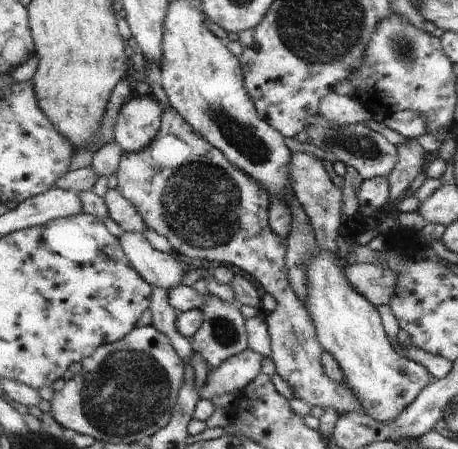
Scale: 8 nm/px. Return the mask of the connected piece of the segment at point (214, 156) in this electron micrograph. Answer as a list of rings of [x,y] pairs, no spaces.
[[[167,106],[162,115],[162,126],[157,135],[138,152],[125,152],[117,176],[116,190],[119,190],[146,220],[149,228],[165,236],[171,249],[191,259],[219,261],[246,271],[259,282],[277,303],[275,311],[266,319],[272,341],[270,359],[276,365],[276,372],[294,389],[295,397],[309,404],[337,408],[340,415],[347,412],[363,412],[356,393],[347,383],[337,383],[326,374],[322,362],[324,347],[315,331],[314,321],[306,305],[291,287],[286,255],[289,243],[287,237],[276,235],[269,225],[269,195],[262,183],[249,172],[240,168],[173,107]]]

